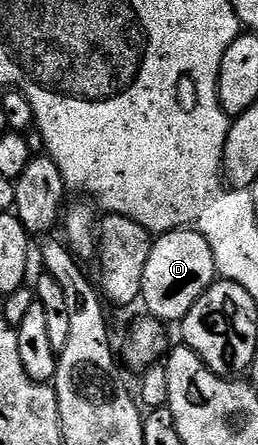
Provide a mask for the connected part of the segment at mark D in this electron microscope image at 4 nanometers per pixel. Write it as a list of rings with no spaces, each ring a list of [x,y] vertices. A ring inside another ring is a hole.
[[[175,229],[169,233],[159,234],[152,242],[150,259],[146,259],[146,271],[142,271],[142,305],[147,312],[155,317],[157,321],[165,323],[183,322],[185,315],[202,299],[202,295],[217,280],[216,264],[214,263],[214,251],[210,251],[210,243],[198,231],[193,229]]]

